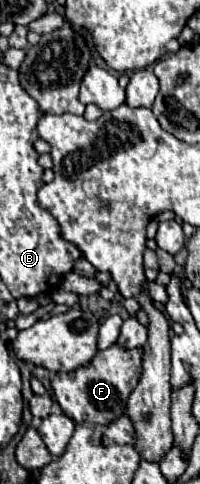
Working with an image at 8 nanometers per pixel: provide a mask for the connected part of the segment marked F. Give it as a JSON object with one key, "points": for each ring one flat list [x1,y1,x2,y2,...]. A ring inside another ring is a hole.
{"points":[[116,345,106,351,98,351,94,359,70,373,52,373,52,395,66,417,80,425,108,425,116,417,124,415,130,391,140,381,140,349,124,351]]}

